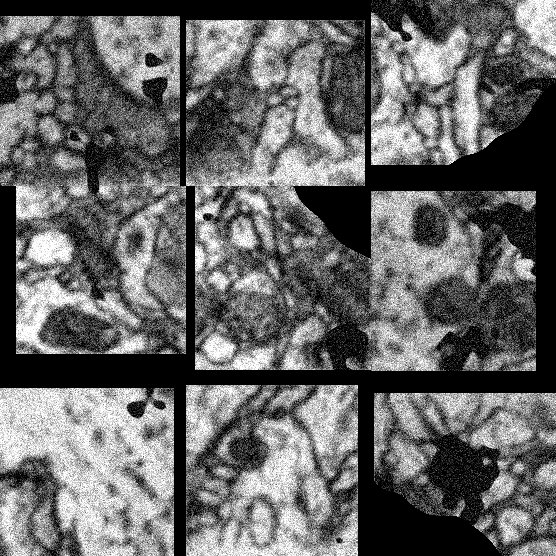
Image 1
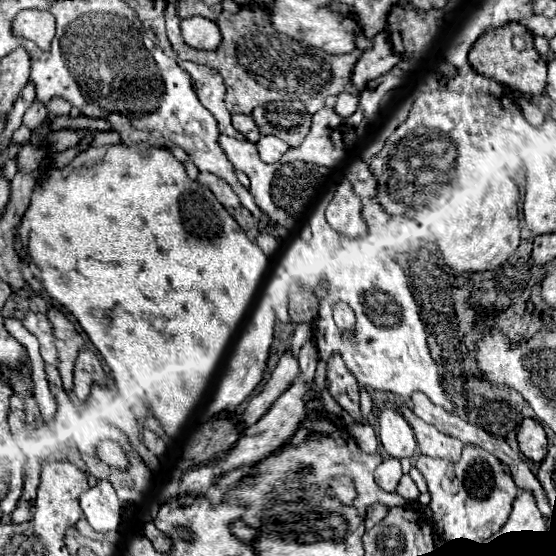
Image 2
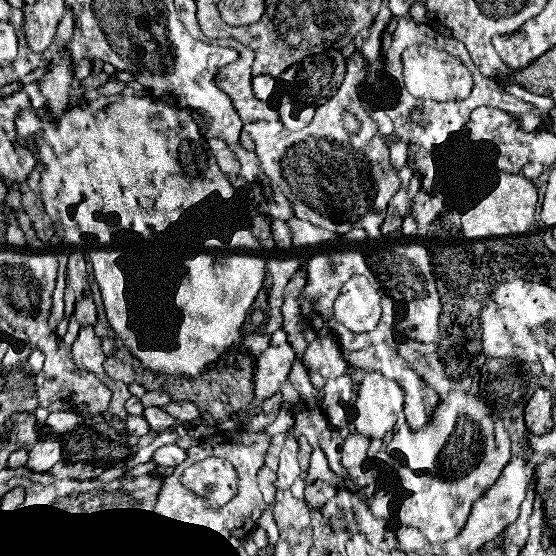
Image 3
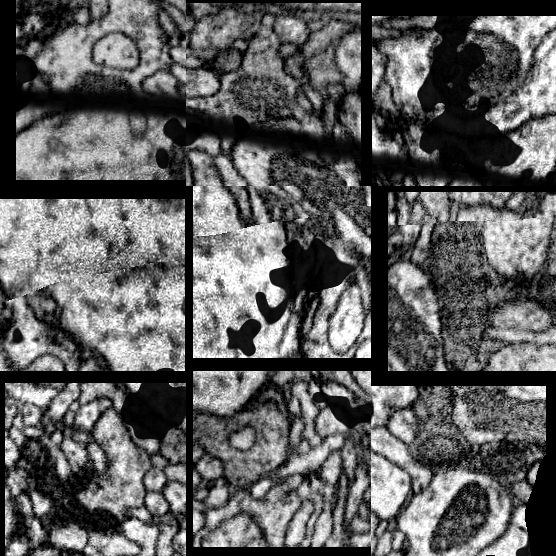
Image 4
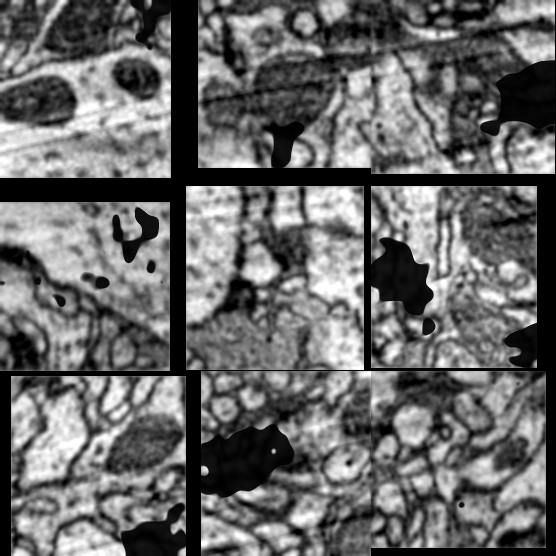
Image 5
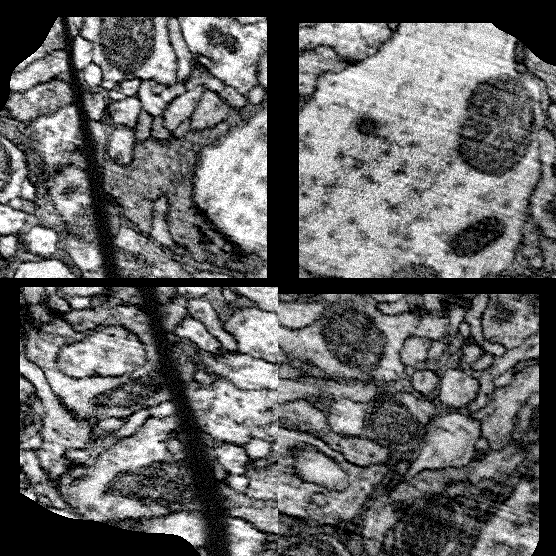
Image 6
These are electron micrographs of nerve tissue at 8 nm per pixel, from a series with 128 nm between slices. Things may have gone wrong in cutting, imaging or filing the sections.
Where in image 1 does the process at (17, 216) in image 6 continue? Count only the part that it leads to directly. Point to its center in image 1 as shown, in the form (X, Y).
(514, 525)

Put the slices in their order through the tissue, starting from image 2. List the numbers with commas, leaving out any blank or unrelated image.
2, 3, 4, 1, 5, 6

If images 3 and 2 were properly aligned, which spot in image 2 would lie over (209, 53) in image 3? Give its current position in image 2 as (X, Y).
(179, 74)

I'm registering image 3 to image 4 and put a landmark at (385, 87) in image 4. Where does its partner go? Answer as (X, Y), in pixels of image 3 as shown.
(427, 0)

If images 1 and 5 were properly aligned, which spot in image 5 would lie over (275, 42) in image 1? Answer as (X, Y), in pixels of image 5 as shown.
(424, 81)

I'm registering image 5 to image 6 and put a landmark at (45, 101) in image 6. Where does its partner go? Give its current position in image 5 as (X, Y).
(274, 507)

